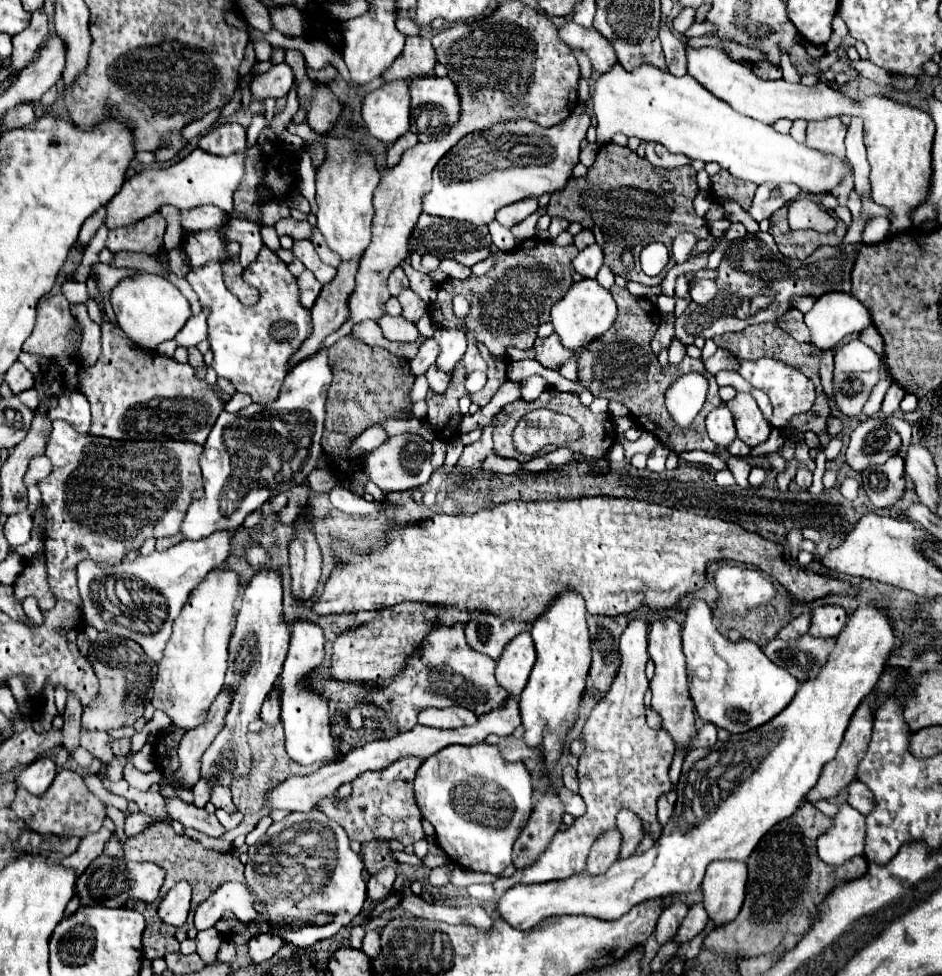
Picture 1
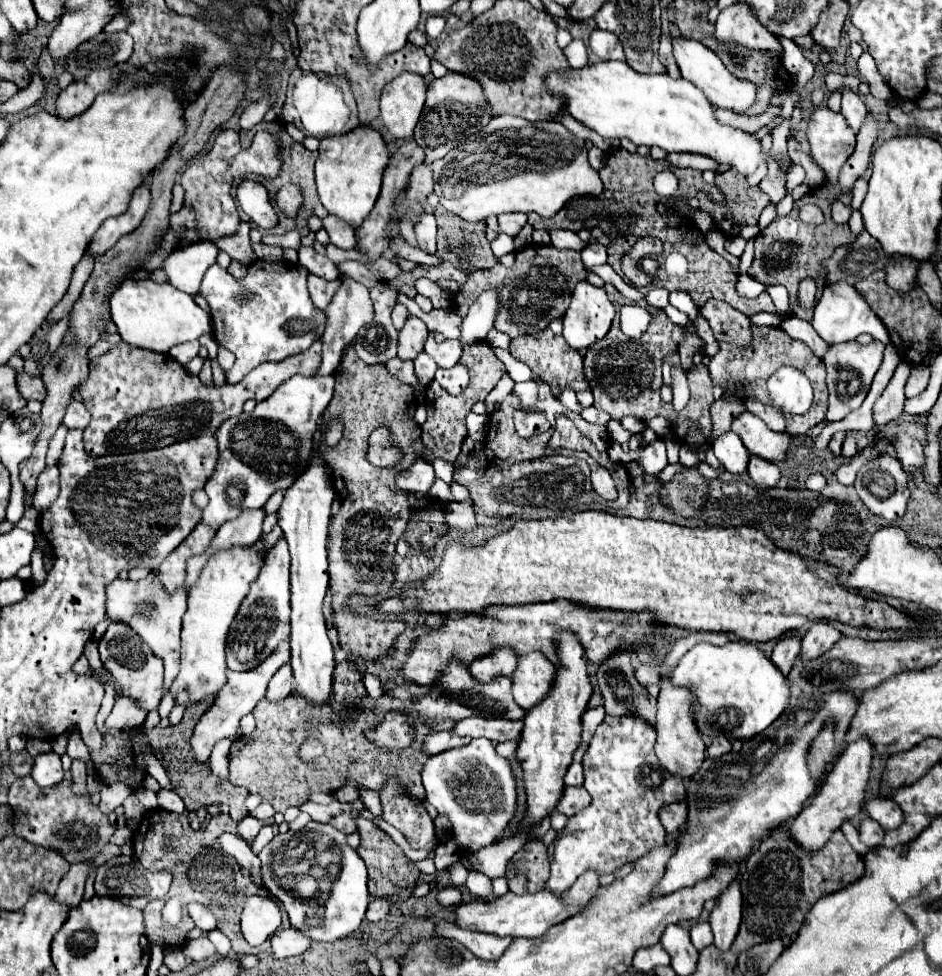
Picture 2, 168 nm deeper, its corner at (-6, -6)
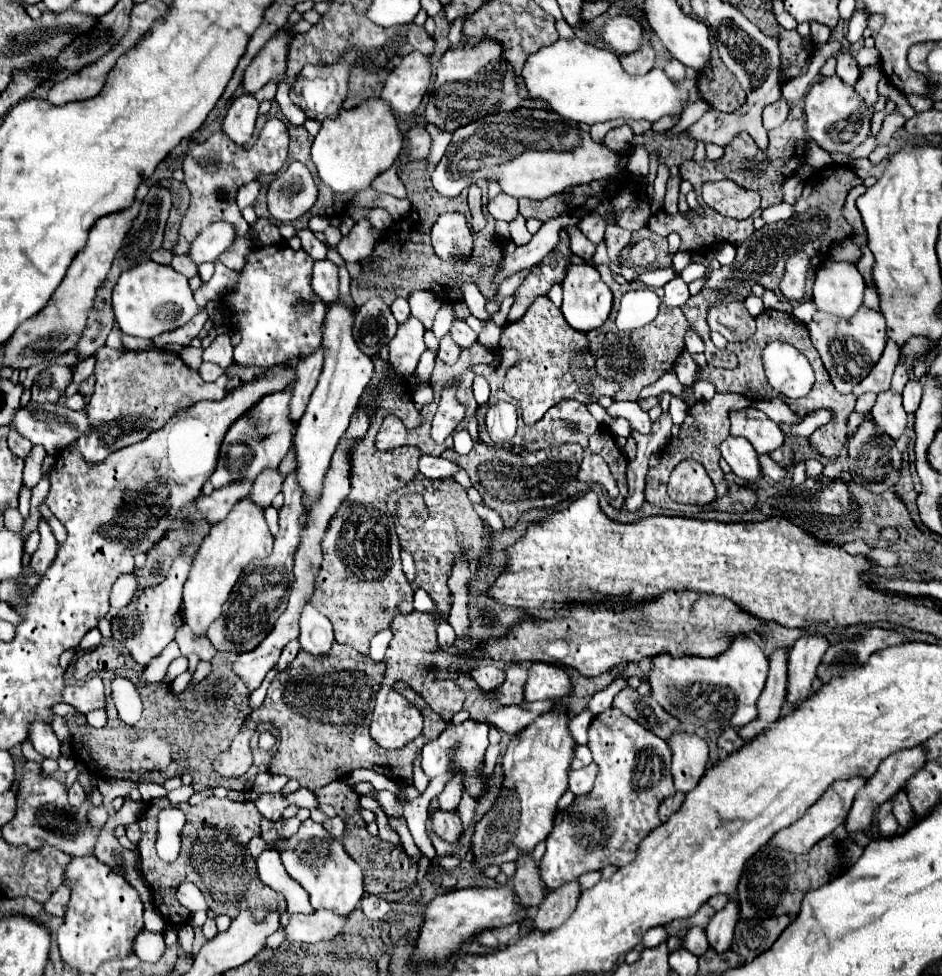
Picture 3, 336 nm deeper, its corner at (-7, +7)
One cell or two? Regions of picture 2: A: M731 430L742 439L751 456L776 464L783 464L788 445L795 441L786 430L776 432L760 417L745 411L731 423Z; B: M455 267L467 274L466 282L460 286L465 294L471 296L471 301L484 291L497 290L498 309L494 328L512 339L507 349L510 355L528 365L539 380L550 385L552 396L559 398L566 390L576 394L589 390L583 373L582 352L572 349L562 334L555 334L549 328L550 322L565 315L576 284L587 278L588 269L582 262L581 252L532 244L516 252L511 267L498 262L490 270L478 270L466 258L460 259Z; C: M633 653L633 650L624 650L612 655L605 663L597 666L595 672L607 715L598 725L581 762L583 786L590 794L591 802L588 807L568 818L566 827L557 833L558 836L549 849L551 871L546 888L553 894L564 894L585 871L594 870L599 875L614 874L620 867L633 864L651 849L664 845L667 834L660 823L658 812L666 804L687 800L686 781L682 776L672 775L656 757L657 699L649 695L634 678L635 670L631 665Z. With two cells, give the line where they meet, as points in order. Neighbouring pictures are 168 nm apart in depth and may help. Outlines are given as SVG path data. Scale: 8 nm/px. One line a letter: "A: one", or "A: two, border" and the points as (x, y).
A: one
B: two, border (548, 328), (541, 328), (530, 334), (521, 334), (512, 339)
C: two, border (607, 714), (612, 716), (633, 716), (654, 728)

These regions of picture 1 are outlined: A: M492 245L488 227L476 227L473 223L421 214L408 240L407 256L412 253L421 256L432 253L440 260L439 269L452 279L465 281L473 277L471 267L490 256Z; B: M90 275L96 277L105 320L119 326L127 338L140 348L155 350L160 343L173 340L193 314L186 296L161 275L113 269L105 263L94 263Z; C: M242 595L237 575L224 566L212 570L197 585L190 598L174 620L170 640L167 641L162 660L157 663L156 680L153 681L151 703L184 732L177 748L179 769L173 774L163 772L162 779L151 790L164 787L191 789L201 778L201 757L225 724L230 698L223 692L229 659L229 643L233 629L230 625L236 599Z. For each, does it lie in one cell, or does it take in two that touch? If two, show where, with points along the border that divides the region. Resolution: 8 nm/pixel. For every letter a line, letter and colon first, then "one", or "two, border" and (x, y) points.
A: two, border (440, 260), (453, 258), (470, 268)
B: two, border (137, 273), (125, 276), (110, 290), (110, 303), (118, 325)
C: two, border (221, 690), (208, 707), (204, 719), (189, 731), (184, 732)

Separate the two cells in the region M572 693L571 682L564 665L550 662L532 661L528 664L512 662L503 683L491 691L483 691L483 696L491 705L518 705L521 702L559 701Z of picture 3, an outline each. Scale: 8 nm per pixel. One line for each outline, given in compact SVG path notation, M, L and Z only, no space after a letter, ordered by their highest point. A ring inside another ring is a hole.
M532 661L527 664L528 678L523 687L524 701L559 701L572 693L564 665Z
M512 662L503 683L491 691L483 691L483 696L491 705L518 705L524 701L523 687L528 678L527 664Z

